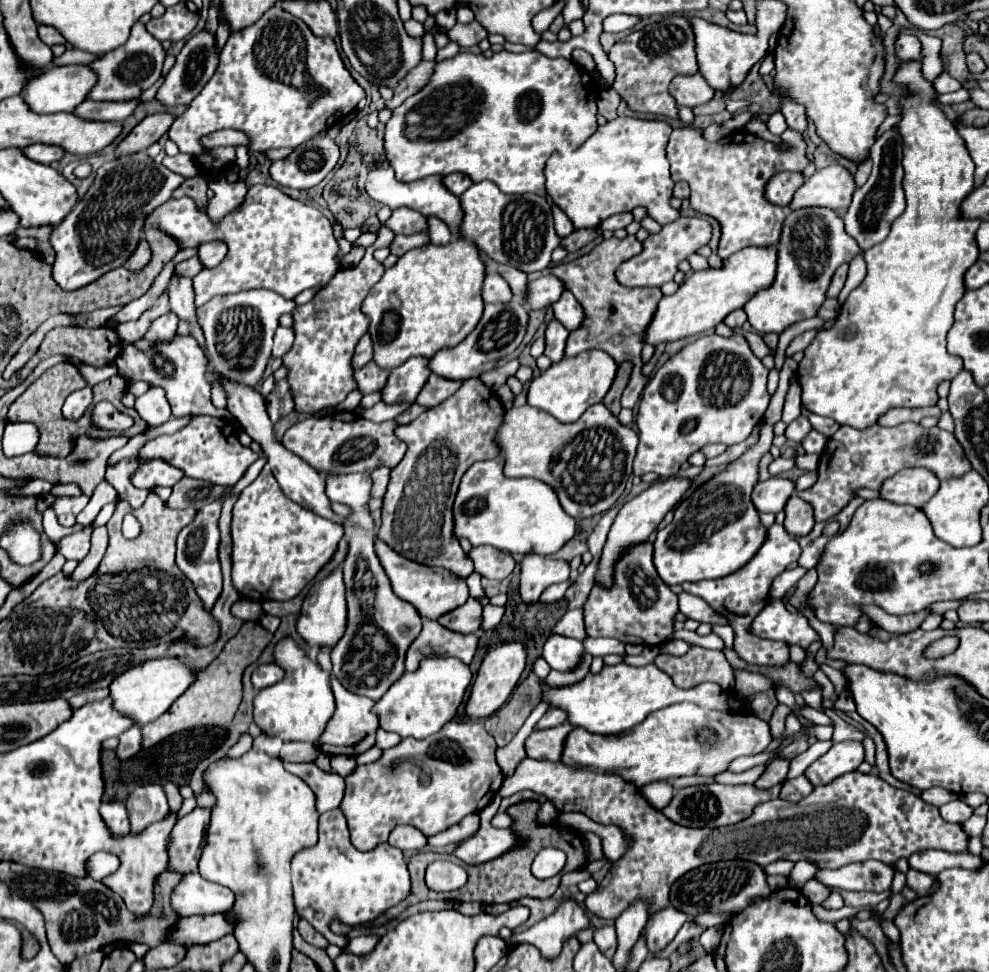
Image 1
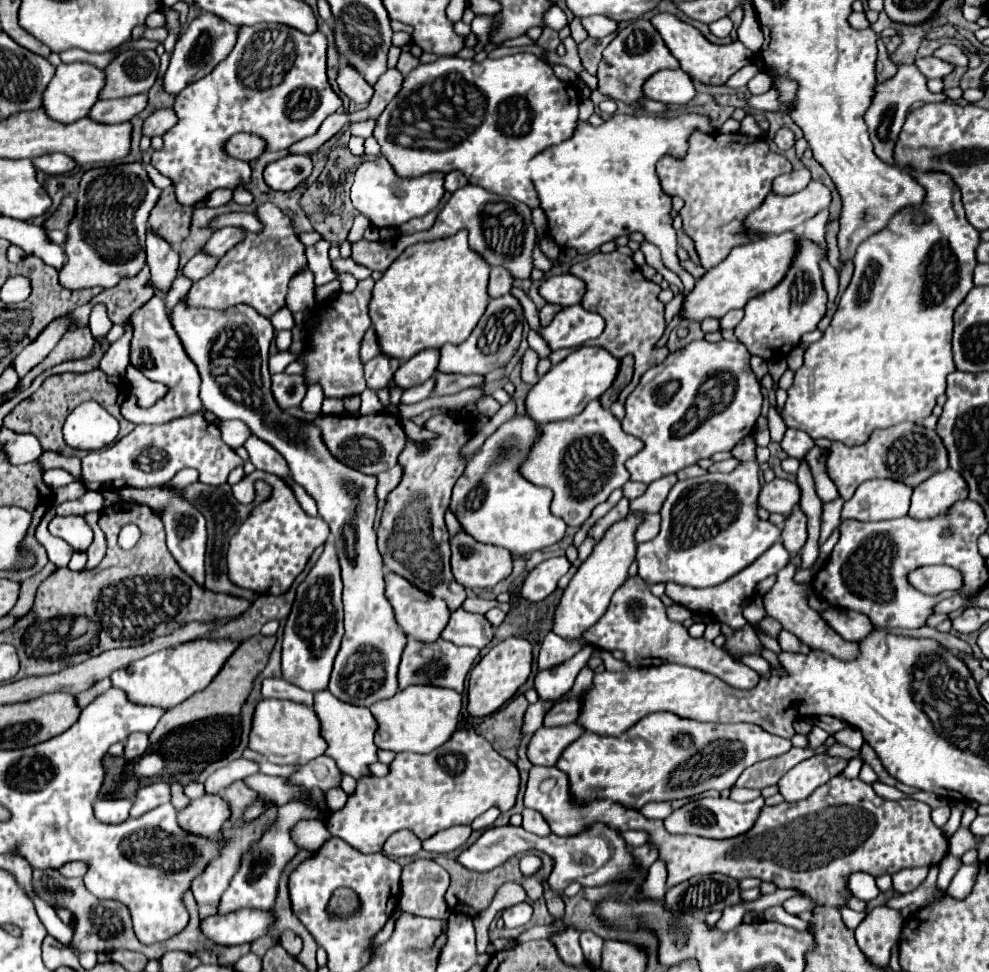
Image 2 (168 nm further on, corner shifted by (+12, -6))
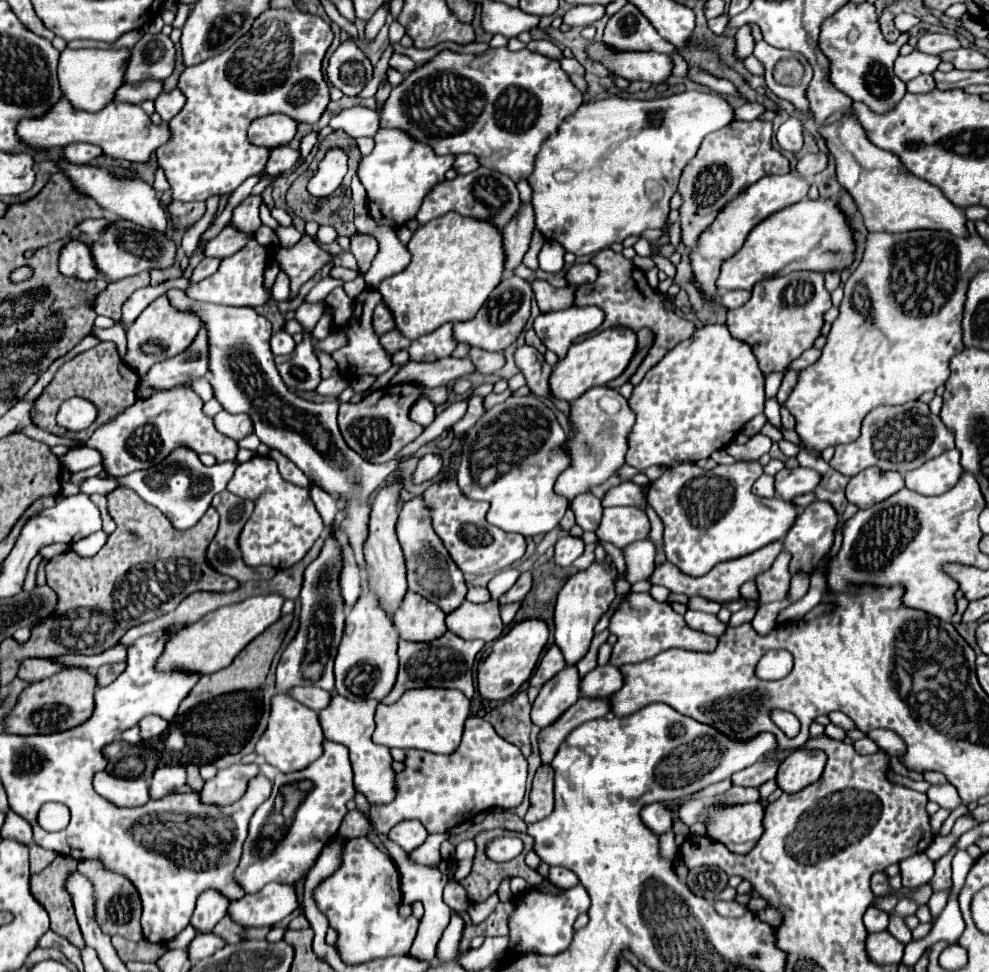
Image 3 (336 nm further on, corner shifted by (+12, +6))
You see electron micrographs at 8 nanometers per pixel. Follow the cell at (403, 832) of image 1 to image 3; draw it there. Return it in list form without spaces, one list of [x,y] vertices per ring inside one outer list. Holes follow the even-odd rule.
[[[404,820],[396,824],[388,836],[398,846],[402,846],[406,852],[412,852],[424,844],[424,840],[428,838],[428,830],[418,820]]]

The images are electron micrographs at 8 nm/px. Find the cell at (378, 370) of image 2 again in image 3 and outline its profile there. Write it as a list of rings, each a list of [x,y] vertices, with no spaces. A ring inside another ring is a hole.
[[[390,330],[390,332],[386,332],[386,334],[382,334],[380,336],[380,344],[390,352],[390,354],[394,354],[394,352],[398,352],[400,348],[408,348],[410,346],[410,340],[408,338],[404,338],[402,334],[400,334],[400,330]]]

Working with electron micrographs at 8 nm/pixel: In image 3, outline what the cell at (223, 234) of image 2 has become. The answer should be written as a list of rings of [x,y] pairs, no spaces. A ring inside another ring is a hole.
[[[248,196],[232,216],[232,224],[240,226],[240,230],[258,230],[262,226],[260,222],[260,206],[262,196]]]

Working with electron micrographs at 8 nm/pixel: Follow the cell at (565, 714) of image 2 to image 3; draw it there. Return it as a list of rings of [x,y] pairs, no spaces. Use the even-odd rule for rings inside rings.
[[[612,664],[596,666],[580,682],[582,694],[590,696],[590,698],[608,698],[614,692],[618,692],[622,686],[624,686],[624,676],[622,676],[620,668],[616,668]]]

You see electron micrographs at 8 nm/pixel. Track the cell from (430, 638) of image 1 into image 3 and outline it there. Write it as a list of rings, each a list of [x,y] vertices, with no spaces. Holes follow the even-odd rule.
[[[446,632],[444,636],[432,642],[404,642],[400,640],[398,658],[400,672],[392,692],[382,700],[384,704],[394,704],[406,690],[412,688],[456,688],[466,694],[466,698],[474,696],[474,668],[476,656],[484,648],[482,640],[462,640],[460,636]]]

